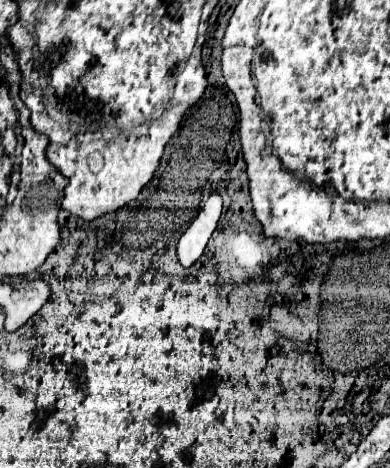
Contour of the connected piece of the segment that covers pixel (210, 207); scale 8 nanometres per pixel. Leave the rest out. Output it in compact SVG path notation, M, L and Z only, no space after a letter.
M215 192L207 198L207 202L199 210L197 218L191 222L191 226L185 230L185 234L179 238L177 254L179 254L181 266L189 268L203 256L203 250L221 218L221 210L223 210L221 196Z

